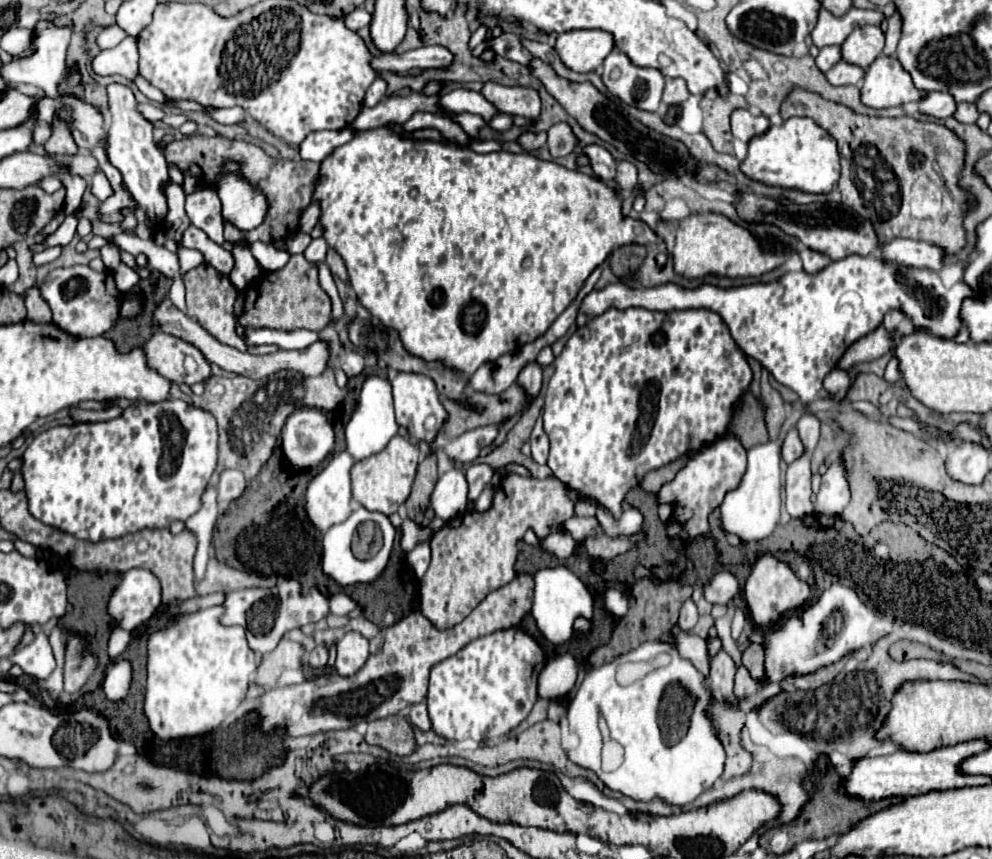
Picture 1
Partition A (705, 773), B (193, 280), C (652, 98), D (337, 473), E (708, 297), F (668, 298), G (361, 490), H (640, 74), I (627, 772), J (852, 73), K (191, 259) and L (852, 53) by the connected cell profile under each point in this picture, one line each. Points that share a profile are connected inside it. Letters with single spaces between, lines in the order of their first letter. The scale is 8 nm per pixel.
A I
B
C H
D
E F
G
J
K
L

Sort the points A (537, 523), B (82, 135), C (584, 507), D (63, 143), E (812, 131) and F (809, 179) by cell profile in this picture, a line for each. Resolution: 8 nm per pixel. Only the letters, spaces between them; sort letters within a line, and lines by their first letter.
A
B
C
D
E F

